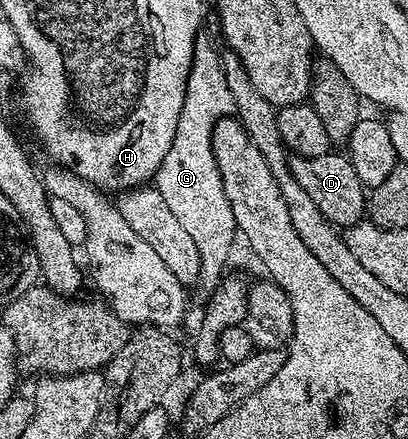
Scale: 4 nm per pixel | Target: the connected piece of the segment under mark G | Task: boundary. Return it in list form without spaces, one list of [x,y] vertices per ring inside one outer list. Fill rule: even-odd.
[[[200,35],[195,39],[183,110],[177,119],[169,151],[154,175],[153,185],[193,239],[197,255],[201,257],[199,281],[207,287],[214,286],[224,276],[223,268],[231,257],[231,244],[235,237],[237,241],[233,207],[229,207],[229,199],[225,199],[225,189],[211,150],[213,127],[234,112],[233,95],[229,95],[229,83],[225,83],[220,50],[215,50],[214,43],[206,35]]]

